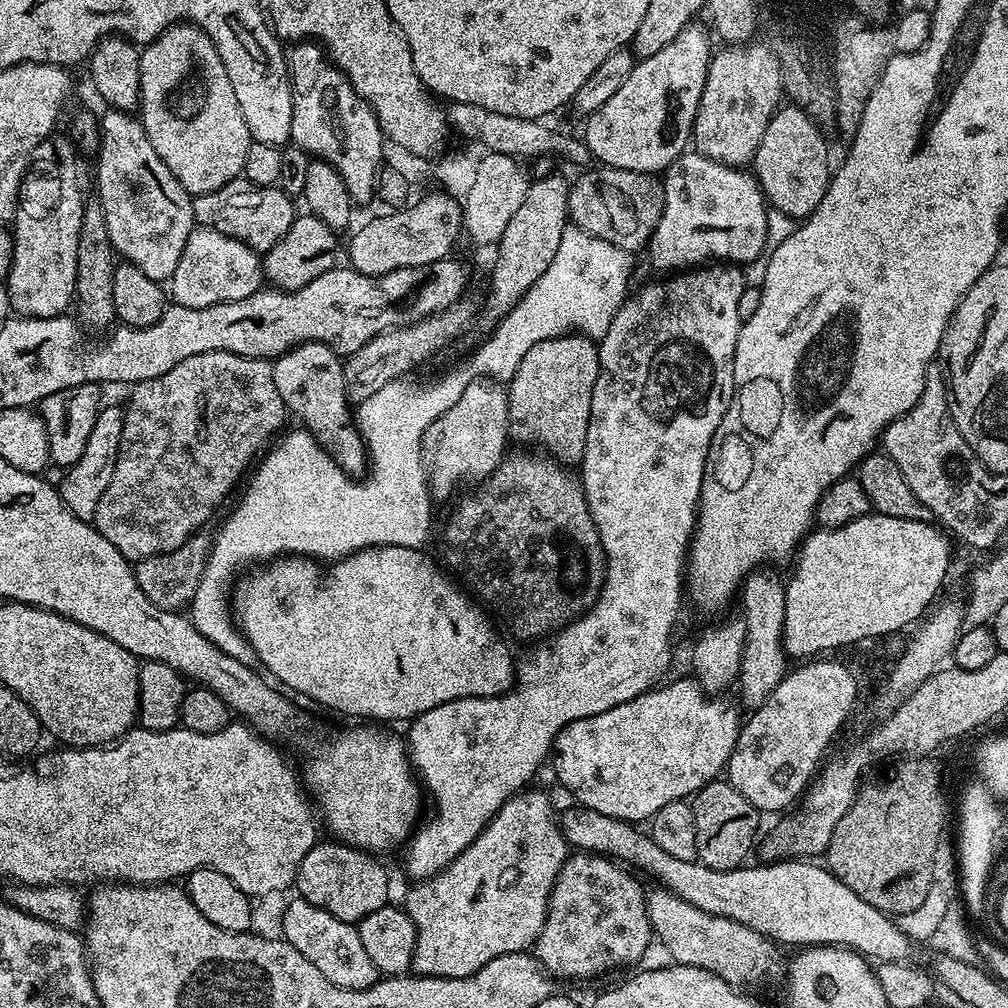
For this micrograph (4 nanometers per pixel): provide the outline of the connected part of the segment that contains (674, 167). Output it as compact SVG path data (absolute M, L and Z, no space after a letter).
M688 150L666 169L662 183L664 186L662 218L658 218L658 226L646 245L646 253L648 252L654 267L684 270L689 266L700 266L712 261L735 262L744 266L747 260L759 258L760 251L768 240L770 208L764 199L760 184L751 171L744 168L729 168L726 164L719 164L706 158L700 152Z

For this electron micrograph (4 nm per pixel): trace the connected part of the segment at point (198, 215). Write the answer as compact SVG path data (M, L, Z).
M237 178L218 190L195 197L192 209L199 227L218 230L218 234L226 234L263 254L284 237L286 230L290 230L298 215L298 209L292 204L295 204L293 197L287 196L278 186L260 188L249 180Z

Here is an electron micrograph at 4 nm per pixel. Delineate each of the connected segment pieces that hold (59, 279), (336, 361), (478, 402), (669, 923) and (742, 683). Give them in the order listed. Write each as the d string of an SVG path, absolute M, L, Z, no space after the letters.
M56 134L40 140L38 146L34 146L28 169L24 171L24 178L20 182L14 223L10 228L12 267L8 269L6 277L8 303L16 316L59 316L69 311L68 303L71 305L76 296L79 231L82 230L86 196L80 193L80 184L76 181L77 145L73 144L66 137Z
M310 340L275 357L271 365L274 386L278 386L278 394L282 394L285 409L304 423L301 425L315 436L342 471L353 478L359 477L369 467L368 449L364 447L360 429L354 423L344 381L344 360L330 346Z
M481 378L469 380L458 392L454 406L441 414L424 435L424 462L431 495L444 500L459 484L471 485L489 476L506 455L508 431L508 393L503 383Z
M656 886L647 893L648 920L657 941L664 943L666 951L677 964L698 966L710 970L733 986L752 984L755 980L776 980L785 975L786 956L775 940L767 940L758 930L742 926L725 916L715 916L698 906L690 906L669 888Z
M757 570L744 579L742 615L746 622L746 638L738 677L739 703L745 709L761 708L768 695L784 681L790 668L790 657L784 651L784 623L786 622L786 580L776 572Z

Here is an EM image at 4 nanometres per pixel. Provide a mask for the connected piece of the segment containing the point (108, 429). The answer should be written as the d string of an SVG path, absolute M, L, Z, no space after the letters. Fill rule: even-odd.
M105 403L94 418L90 438L82 450L82 458L78 458L78 462L67 469L65 477L62 478L58 487L60 497L65 504L74 506L79 520L95 521L98 502L102 502L102 494L106 494L106 486L110 486L110 478L114 478L114 466L118 462L123 425L124 408L121 405Z

